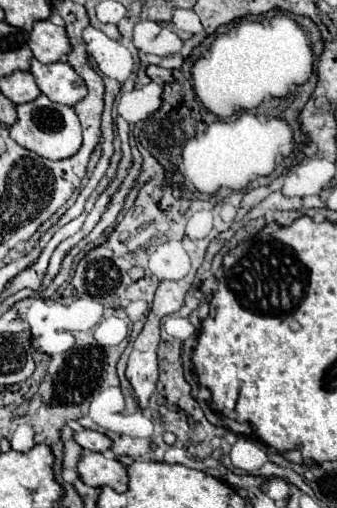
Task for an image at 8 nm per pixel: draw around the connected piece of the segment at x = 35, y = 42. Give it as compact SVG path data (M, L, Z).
M37 21L35 23L35 27L31 31L29 47L31 47L35 59L39 59L41 63L61 61L71 51L65 27L53 25L51 21Z

